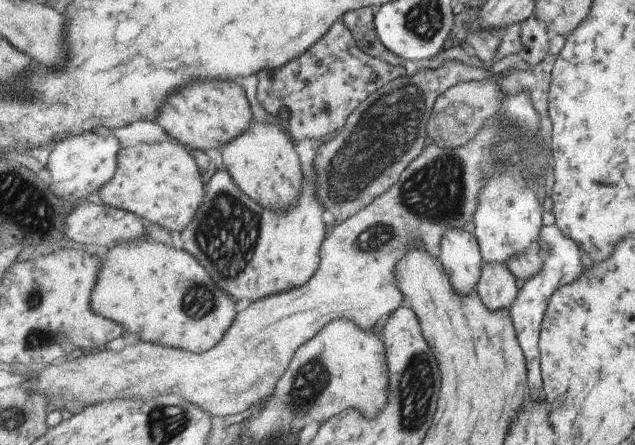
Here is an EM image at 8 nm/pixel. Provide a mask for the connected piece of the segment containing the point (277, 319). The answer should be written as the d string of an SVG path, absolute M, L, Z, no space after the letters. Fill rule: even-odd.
M494 116L488 121L483 121L483 125L481 129L479 129L477 137L475 137L475 139L471 139L471 141L469 141L467 145L463 145L463 147L448 148L439 145L439 143L435 143L435 141L429 141L426 148L423 149L423 153L421 153L421 155L417 157L417 159L415 159L411 165L407 166L406 171L403 172L403 175L401 176L401 179L399 179L399 181L397 181L397 183L393 185L393 187L391 187L391 189L389 189L385 195L382 195L379 197L379 199L376 199L373 203L371 203L371 205L369 205L369 207L367 207L367 209L359 211L357 215L350 217L342 224L334 225L326 237L326 240L323 242L319 269L317 269L315 275L311 278L311 281L309 281L307 285L303 285L303 289L291 289L291 291L285 291L285 293L276 293L275 295L265 297L265 299L255 301L254 304L246 305L244 310L238 312L238 319L233 325L231 325L230 331L227 332L222 341L217 344L217 347L214 347L205 353L194 354L189 353L188 351L183 351L182 349L173 349L173 347L159 345L159 343L149 343L148 341L138 340L134 344L126 345L120 352L106 351L103 349L98 350L97 352L89 353L86 356L79 356L78 358L73 357L71 361L63 361L60 362L59 365L49 365L47 369L37 370L36 377L34 377L33 374L30 374L29 377L31 377L31 379L29 379L27 383L23 383L21 387L23 389L27 389L27 391L31 391L31 393L41 393L41 395L45 395L45 401L47 401L47 403L49 403L51 399L55 398L64 400L65 404L71 403L71 401L79 401L79 403L83 403L83 407L97 405L97 403L109 403L109 401L117 401L117 399L127 399L127 397L131 397L131 399L141 399L141 397L145 397L145 399L147 399L147 397L149 397L149 395L153 395L153 393L157 395L157 393L171 393L171 391L173 391L173 393L183 393L183 395L185 395L189 401L197 403L201 409L209 409L213 415L235 415L235 413L243 413L243 411L247 411L247 409L252 409L256 405L258 406L261 401L267 398L269 399L269 397L275 393L275 387L277 387L279 381L282 380L282 377L285 375L287 369L290 368L290 363L294 359L294 355L298 349L301 348L303 344L306 344L310 339L313 339L319 332L322 331L323 328L326 328L331 321L335 321L335 319L351 319L351 321L357 323L357 325L359 325L361 329L365 329L365 331L378 330L382 326L384 320L388 319L391 315L397 312L398 309L405 306L407 297L403 295L403 289L399 287L399 277L397 277L399 261L403 261L403 259L405 259L405 255L409 253L409 249L411 249L413 245L421 245L421 247L423 247L423 249L427 249L427 251L429 251L433 257L437 257L437 259L440 260L442 243L449 229L458 229L459 231L465 230L466 228L472 229L475 213L477 213L477 209L479 209L479 193L483 193L483 185L485 185L485 181L493 177L493 175L489 175L489 173L500 170L501 167L509 167L509 165L501 165L501 163L505 163L507 159L511 159L511 161L507 161L507 163L513 163L513 161L515 161L515 163L521 163L521 159L523 159L525 163L529 163L529 165L531 165L531 169L534 169L535 183L537 183L537 187L543 192L544 187L549 186L551 157L552 161L555 160L551 139L550 141L545 142L543 145L540 145L539 138L540 137L538 136L537 141L535 141L535 143L533 143L533 147L531 147L533 151L519 153L517 149L519 149L519 145L521 145L521 143L519 143L521 133L519 133L519 131L509 129L509 127L503 123L503 119L499 119L498 116Z

